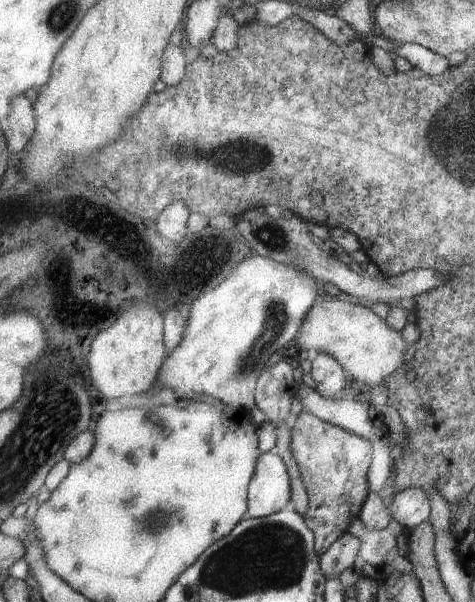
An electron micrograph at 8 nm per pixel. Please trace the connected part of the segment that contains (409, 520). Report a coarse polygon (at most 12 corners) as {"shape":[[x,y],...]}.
{"shape":[[409,487],[395,495],[395,521],[417,529],[431,517],[429,491]]}

